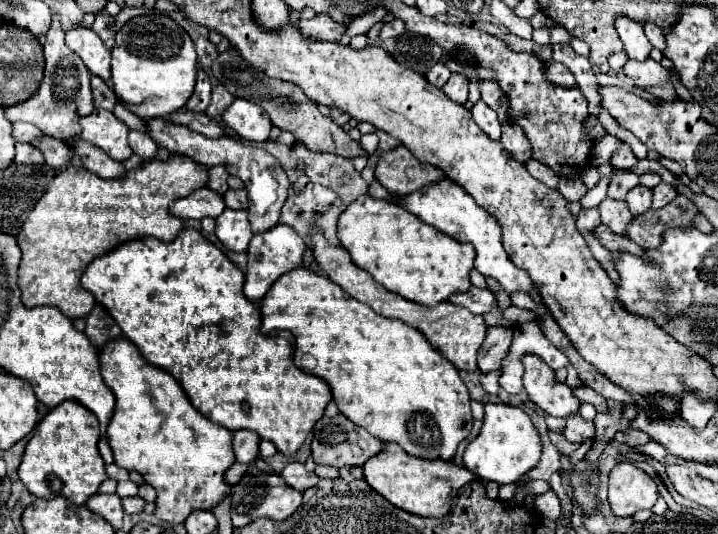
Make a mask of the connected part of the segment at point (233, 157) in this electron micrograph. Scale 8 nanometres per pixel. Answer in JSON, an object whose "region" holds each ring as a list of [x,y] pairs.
{"region":[[[148,119],[148,135],[164,145],[170,153],[184,155],[194,159],[196,163],[204,167],[214,167],[214,165],[224,165],[230,175],[236,175],[242,179],[246,191],[248,191],[248,221],[252,225],[252,233],[262,233],[278,225],[280,209],[286,201],[290,181],[284,173],[284,169],[278,165],[278,161],[266,151],[256,145],[246,145],[240,141],[234,141],[230,137],[220,137],[220,139],[208,139],[196,131],[190,131],[188,127],[176,127],[174,123],[168,123],[164,119]]]}

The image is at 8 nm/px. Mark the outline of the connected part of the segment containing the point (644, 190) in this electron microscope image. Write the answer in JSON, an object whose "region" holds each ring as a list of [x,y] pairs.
{"region":[[[634,187],[628,195],[626,195],[626,203],[628,209],[632,213],[632,217],[638,217],[642,213],[646,213],[652,205],[652,191],[648,187]]]}

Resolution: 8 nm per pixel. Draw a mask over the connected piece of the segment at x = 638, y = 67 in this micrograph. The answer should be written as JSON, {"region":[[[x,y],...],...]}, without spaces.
{"region":[[[646,59],[646,61],[626,61],[624,65],[624,75],[630,77],[634,81],[636,87],[646,87],[646,85],[660,85],[660,83],[676,83],[678,77],[664,69],[660,63],[656,63],[654,59]]]}

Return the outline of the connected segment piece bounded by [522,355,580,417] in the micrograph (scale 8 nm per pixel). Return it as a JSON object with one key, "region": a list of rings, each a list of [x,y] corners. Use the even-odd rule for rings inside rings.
{"region":[[[534,355],[524,357],[524,389],[534,405],[552,417],[568,417],[578,413],[580,401],[566,383],[556,381],[554,371]]]}

